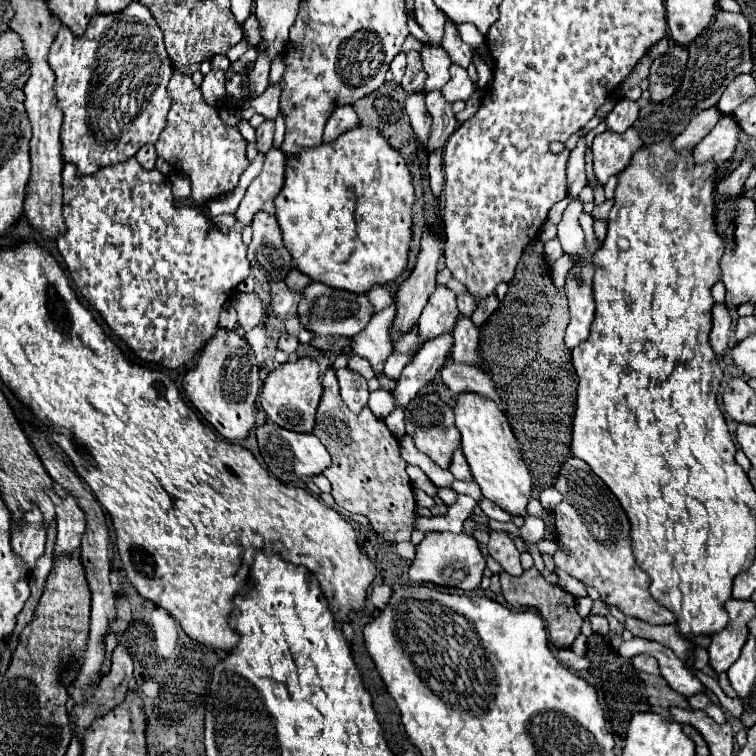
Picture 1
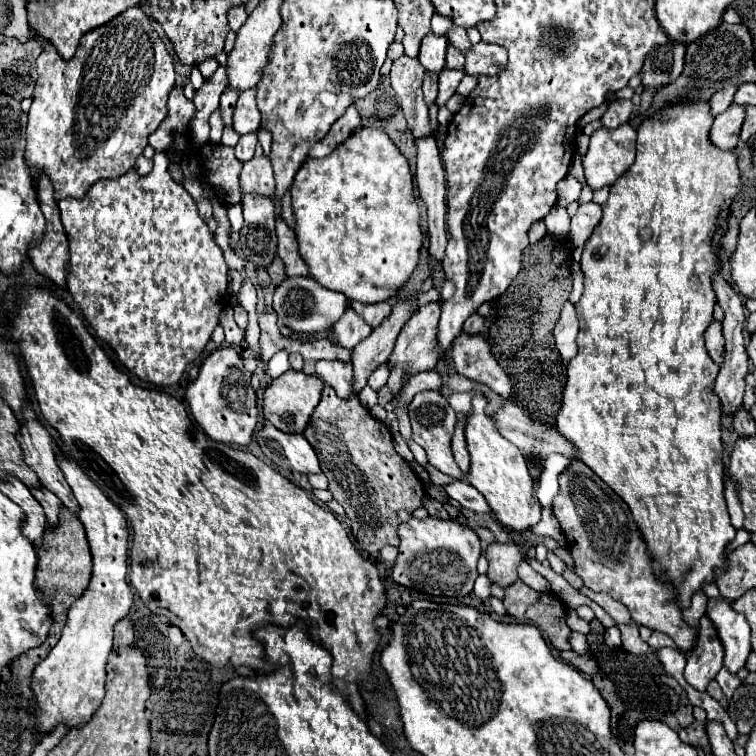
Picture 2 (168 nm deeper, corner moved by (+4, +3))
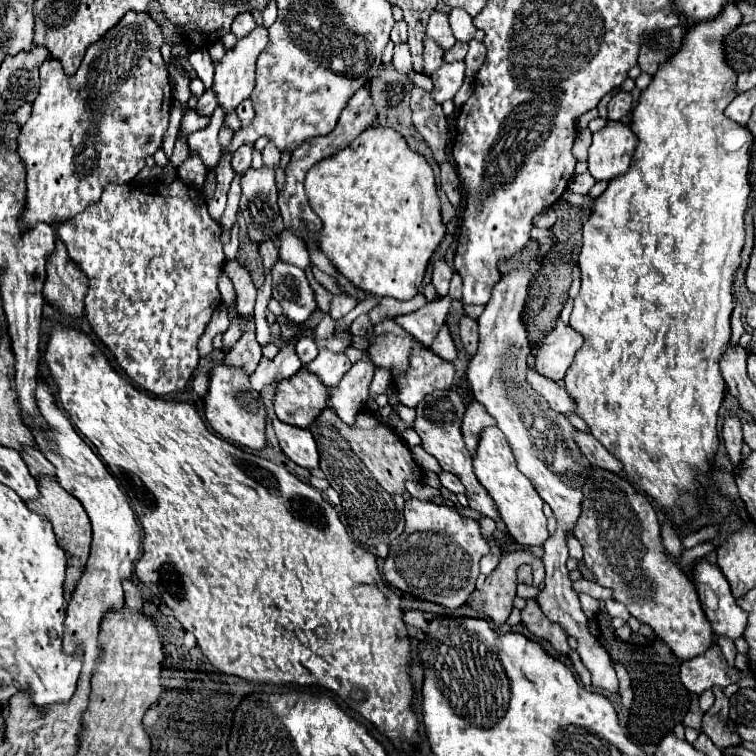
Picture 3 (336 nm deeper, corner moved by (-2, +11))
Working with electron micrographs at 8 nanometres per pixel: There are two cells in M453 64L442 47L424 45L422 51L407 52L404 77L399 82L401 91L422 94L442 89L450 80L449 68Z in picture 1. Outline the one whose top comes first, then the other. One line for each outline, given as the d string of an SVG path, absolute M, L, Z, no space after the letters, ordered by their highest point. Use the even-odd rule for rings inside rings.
M424 45L422 51L420 51L420 56L424 71L427 72L425 93L433 89L442 89L450 80L449 68L453 64L448 52L445 52L442 47Z
M412 50L407 52L407 63L404 72L404 77L399 82L401 91L406 95L408 93L421 92L425 94L425 81L427 79L427 72L424 71L420 52Z

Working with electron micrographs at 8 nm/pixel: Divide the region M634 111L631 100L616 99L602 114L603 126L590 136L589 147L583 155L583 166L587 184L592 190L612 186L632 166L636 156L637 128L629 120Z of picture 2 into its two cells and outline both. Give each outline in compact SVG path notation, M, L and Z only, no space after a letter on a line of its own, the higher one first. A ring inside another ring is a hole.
M618 98L610 103L608 110L602 114L602 125L612 130L621 127L624 123L629 123L630 115L634 111L635 108L631 100Z
M630 121L613 130L602 126L590 136L583 166L592 190L612 186L632 166L636 138L637 128Z

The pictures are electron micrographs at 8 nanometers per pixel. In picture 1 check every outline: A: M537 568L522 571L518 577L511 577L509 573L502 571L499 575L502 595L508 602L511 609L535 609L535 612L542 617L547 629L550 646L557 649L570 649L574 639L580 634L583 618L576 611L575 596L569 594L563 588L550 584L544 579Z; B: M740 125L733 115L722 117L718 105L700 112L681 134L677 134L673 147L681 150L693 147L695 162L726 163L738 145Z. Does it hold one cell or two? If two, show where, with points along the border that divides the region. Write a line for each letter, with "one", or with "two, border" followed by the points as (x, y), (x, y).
A: one
B: two, border (723, 117), (709, 132), (693, 147)

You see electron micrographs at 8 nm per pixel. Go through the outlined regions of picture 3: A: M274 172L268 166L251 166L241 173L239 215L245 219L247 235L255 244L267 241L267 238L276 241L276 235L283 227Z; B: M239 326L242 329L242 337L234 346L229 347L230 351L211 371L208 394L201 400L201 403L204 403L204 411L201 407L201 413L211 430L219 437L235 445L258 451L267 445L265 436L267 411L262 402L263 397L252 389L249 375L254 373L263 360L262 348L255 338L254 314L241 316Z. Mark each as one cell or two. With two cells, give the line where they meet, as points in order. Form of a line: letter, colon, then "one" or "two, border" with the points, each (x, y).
A: one
B: two, border (220, 362), (237, 367), (248, 376)

